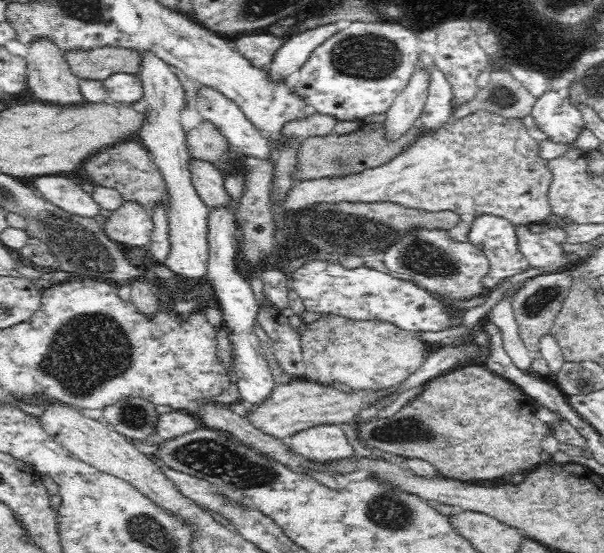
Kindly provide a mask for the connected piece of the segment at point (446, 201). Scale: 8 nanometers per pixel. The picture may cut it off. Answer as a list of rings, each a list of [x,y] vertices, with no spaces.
[[[479,110],[444,125],[438,132],[421,133],[415,143],[379,167],[368,168],[367,171],[357,172],[355,175],[295,181],[293,187],[285,193],[285,197],[279,201],[279,210],[289,213],[302,211],[320,203],[336,204],[342,201],[349,203],[391,201],[403,207],[425,211],[455,211],[460,215],[469,213],[475,216],[489,213],[505,217],[511,223],[522,226],[540,222],[551,215],[548,191],[552,174],[547,162],[548,160],[539,158],[539,141],[530,136],[522,119],[513,117],[507,119]]]

